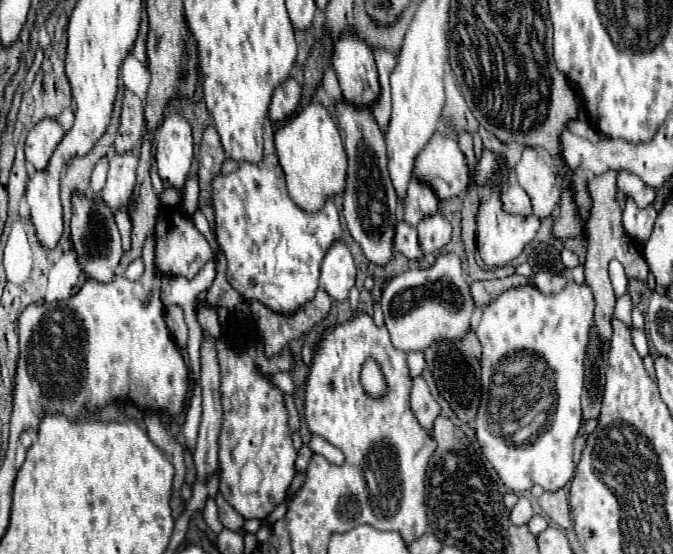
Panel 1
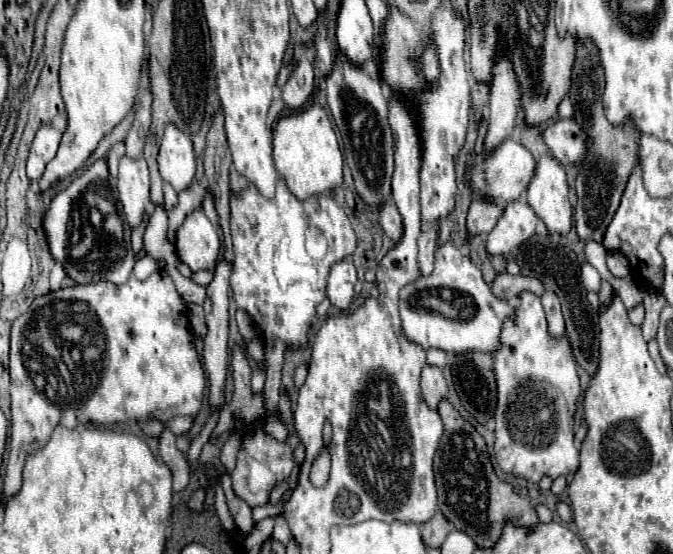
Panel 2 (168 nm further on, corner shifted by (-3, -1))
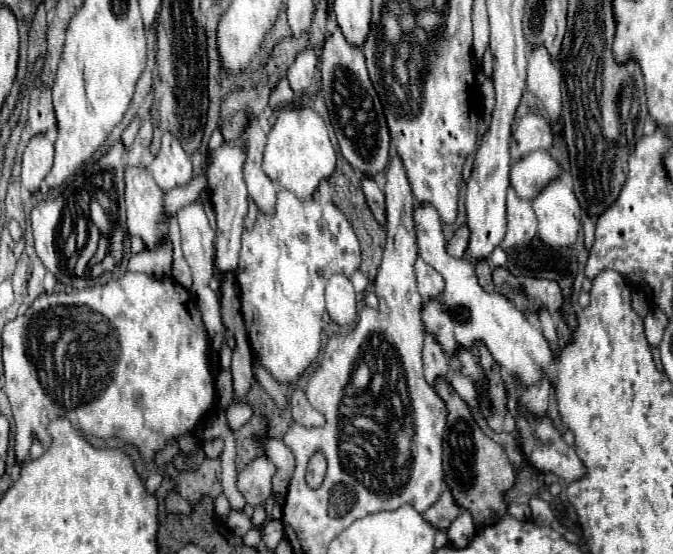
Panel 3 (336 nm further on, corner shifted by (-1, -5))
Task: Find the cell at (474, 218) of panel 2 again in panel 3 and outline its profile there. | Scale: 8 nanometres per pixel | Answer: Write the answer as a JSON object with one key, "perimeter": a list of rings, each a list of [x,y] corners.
{"perimeter":[[[463,224],[461,228],[457,228],[455,236],[453,236],[453,238],[449,240],[449,244],[447,244],[447,252],[449,252],[451,256],[455,256],[455,258],[465,256],[465,250],[467,250],[467,246],[469,246],[469,236],[471,236],[471,232],[469,232],[469,226],[467,226],[467,224]]]}

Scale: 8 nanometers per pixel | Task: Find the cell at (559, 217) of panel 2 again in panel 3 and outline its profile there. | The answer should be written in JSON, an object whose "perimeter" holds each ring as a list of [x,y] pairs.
{"perimeter":[[[551,180],[535,198],[533,212],[539,220],[539,238],[549,246],[569,246],[577,240],[581,208],[573,190],[561,180]]]}

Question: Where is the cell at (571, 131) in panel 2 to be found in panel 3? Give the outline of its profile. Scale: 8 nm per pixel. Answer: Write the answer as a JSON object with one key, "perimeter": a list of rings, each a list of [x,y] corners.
{"perimeter":[[[535,114],[523,116],[511,136],[511,162],[535,150],[551,150],[553,138],[551,124],[545,122],[545,118]]]}

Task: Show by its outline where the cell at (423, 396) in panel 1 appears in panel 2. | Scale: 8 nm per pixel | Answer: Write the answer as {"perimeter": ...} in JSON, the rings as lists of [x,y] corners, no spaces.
{"perimeter":[[[425,366],[421,372],[421,390],[423,398],[431,408],[437,408],[437,402],[447,394],[447,382],[443,370],[437,366]]]}

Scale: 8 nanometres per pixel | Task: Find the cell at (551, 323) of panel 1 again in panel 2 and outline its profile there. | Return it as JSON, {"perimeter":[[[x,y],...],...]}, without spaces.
{"perimeter":[[[531,292],[521,294],[515,320],[503,324],[503,348],[493,354],[495,376],[499,386],[499,400],[495,412],[495,458],[505,472],[513,472],[527,480],[539,482],[543,476],[567,476],[579,466],[579,450],[573,444],[573,414],[575,402],[581,396],[579,376],[571,356],[569,338],[551,338],[547,332],[547,320],[539,296]]]}

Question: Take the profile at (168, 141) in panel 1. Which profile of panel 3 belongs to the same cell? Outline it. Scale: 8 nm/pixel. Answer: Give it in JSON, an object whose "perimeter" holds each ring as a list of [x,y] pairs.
{"perimeter":[[[169,132],[163,134],[159,154],[155,156],[147,170],[153,174],[157,186],[163,192],[173,190],[177,186],[185,186],[193,178],[189,154],[183,150],[179,140]]]}

